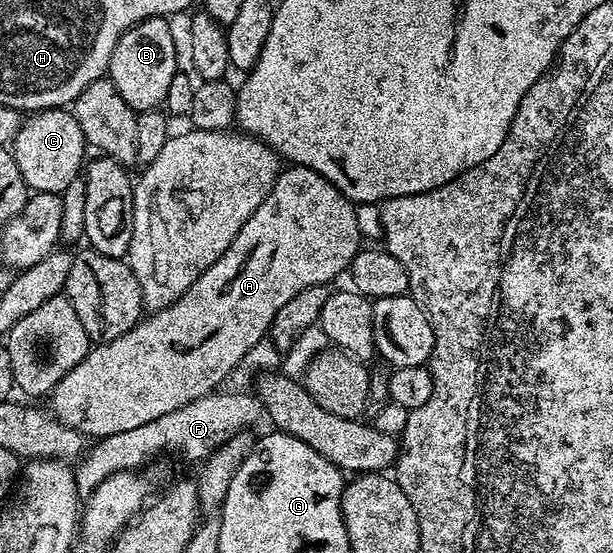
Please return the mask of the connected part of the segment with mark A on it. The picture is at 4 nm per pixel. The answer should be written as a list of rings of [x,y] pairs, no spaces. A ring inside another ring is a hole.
[[[285,165],[274,180],[266,200],[262,200],[262,204],[258,204],[258,208],[254,208],[254,216],[250,216],[250,220],[246,220],[246,224],[242,224],[242,228],[238,232],[238,236],[234,236],[230,248],[226,248],[226,252],[222,256],[218,256],[218,260],[214,260],[214,264],[210,264],[210,268],[206,268],[206,272],[202,272],[202,276],[198,276],[198,280],[194,280],[192,287],[179,300],[166,308],[141,317],[136,326],[130,328],[130,332],[118,336],[118,340],[93,345],[89,349],[88,355],[78,364],[74,364],[74,368],[70,368],[70,372],[66,372],[66,376],[62,376],[62,380],[52,389],[50,395],[51,414],[62,424],[74,428],[79,434],[92,440],[99,440],[106,436],[114,436],[118,432],[130,432],[130,428],[142,428],[142,424],[150,424],[150,420],[158,420],[158,416],[166,416],[166,412],[174,412],[202,396],[219,391],[231,379],[232,372],[242,360],[242,356],[246,355],[246,352],[254,344],[268,337],[268,329],[274,324],[274,316],[278,316],[278,311],[285,304],[290,304],[290,299],[293,296],[298,296],[298,292],[311,286],[323,286],[331,283],[331,278],[338,277],[343,270],[345,273],[351,267],[354,256],[361,248],[362,239],[358,232],[356,206],[352,201],[341,190],[334,188],[334,184],[330,184],[330,180],[326,180],[318,172],[305,166]]]

